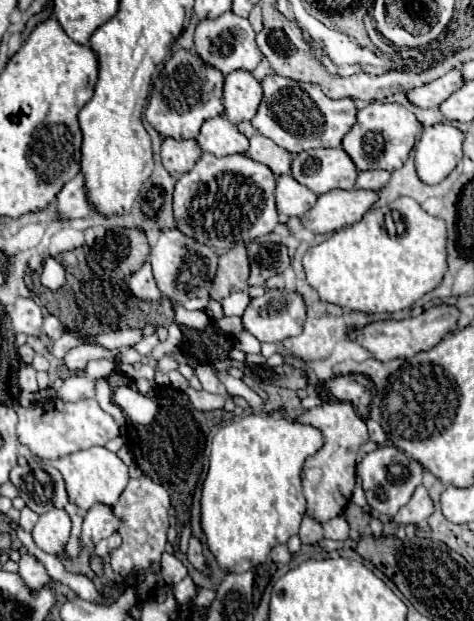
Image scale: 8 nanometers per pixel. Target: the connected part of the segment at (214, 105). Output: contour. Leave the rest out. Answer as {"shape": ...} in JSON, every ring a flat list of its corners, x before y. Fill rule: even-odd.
{"shape":[[179,50,167,60,163,74,153,84,145,118,161,136,169,136,175,140,197,138,199,128,205,120,223,114,221,94,223,74,219,74,219,70,211,70,211,66,203,66,203,62,195,58,195,54]]}

